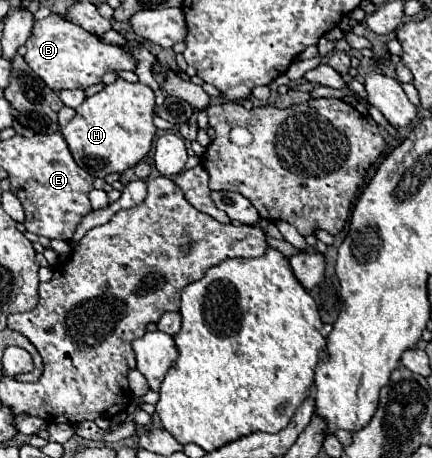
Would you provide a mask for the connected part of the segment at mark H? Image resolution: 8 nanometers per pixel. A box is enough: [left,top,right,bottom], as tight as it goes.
[62,77,156,177]

